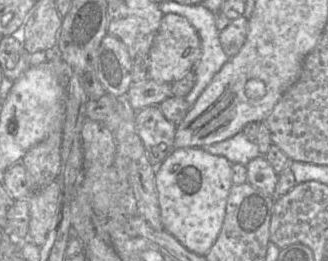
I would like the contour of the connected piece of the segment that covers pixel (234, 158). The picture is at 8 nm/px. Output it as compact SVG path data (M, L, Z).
M241 131L222 142L201 147L206 152L225 157L230 163L246 165L254 158L261 156L256 142L249 141Z

